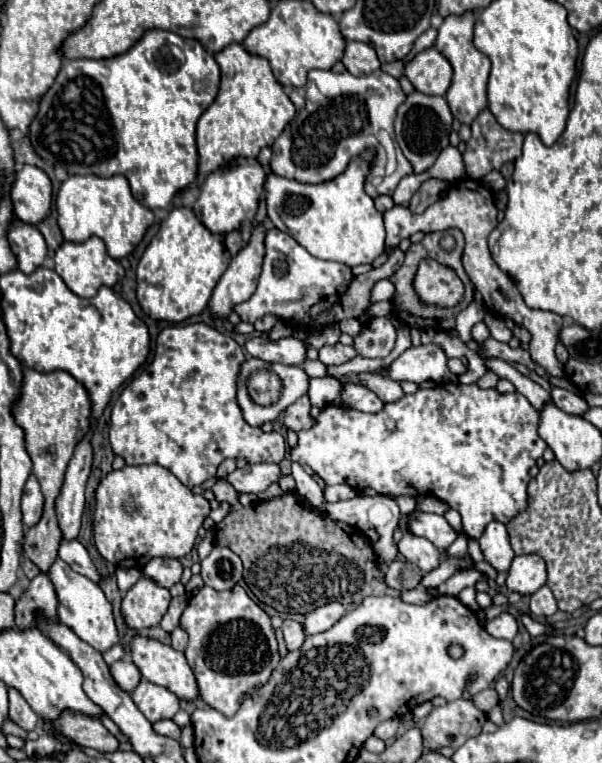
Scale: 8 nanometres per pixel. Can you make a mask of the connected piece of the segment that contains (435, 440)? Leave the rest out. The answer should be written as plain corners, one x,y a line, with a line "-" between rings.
437,384
435,388
427,388
427,390
417,390
415,394
405,394
401,400
393,402
393,404
385,404
381,412
375,414
365,414
353,408
345,408
345,406
327,406
319,412
317,416
317,424
311,430
301,430
299,432
299,444
295,450
291,450
291,460
303,464
309,464
313,472
317,472
327,486
333,484
347,484
357,492
363,492
365,488
373,488
381,494
395,494
395,496
435,496
443,502
447,502
453,510
457,510
463,518
463,530
469,538
479,538
485,530
485,526
493,520
507,524
511,518
515,518
519,512
523,512
527,508
527,484
531,480
529,470
531,466
535,466
537,458
543,456
543,450
547,448
545,440
541,440
541,436
537,434
537,426
539,426
539,412
531,406
531,402
527,402
527,398
523,398
523,394
515,392
515,394
501,394
495,388
479,388
477,384

